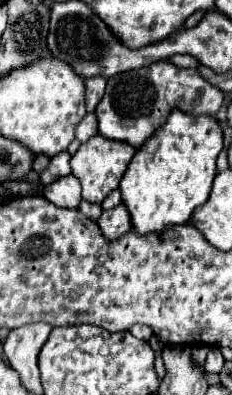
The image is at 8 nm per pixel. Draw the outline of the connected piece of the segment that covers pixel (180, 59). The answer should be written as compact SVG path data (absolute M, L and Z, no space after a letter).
M177 54L177 56L171 56L169 58L175 66L181 66L181 68L199 68L201 64L199 62L195 62L195 58L191 58L191 56L185 56L185 54Z

